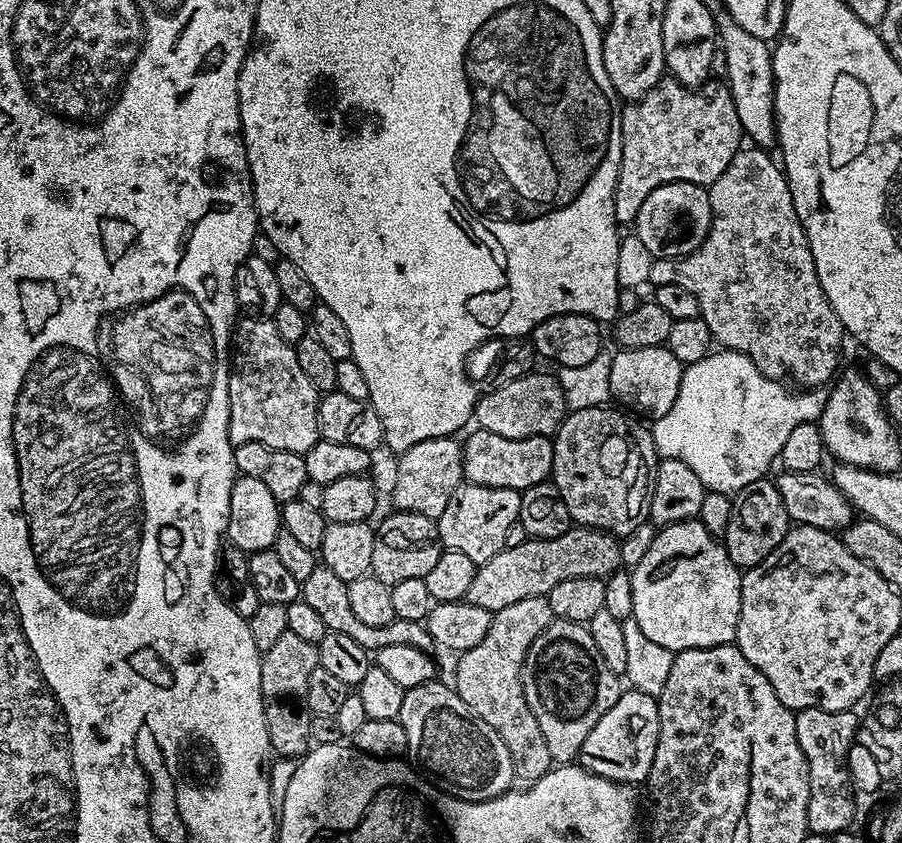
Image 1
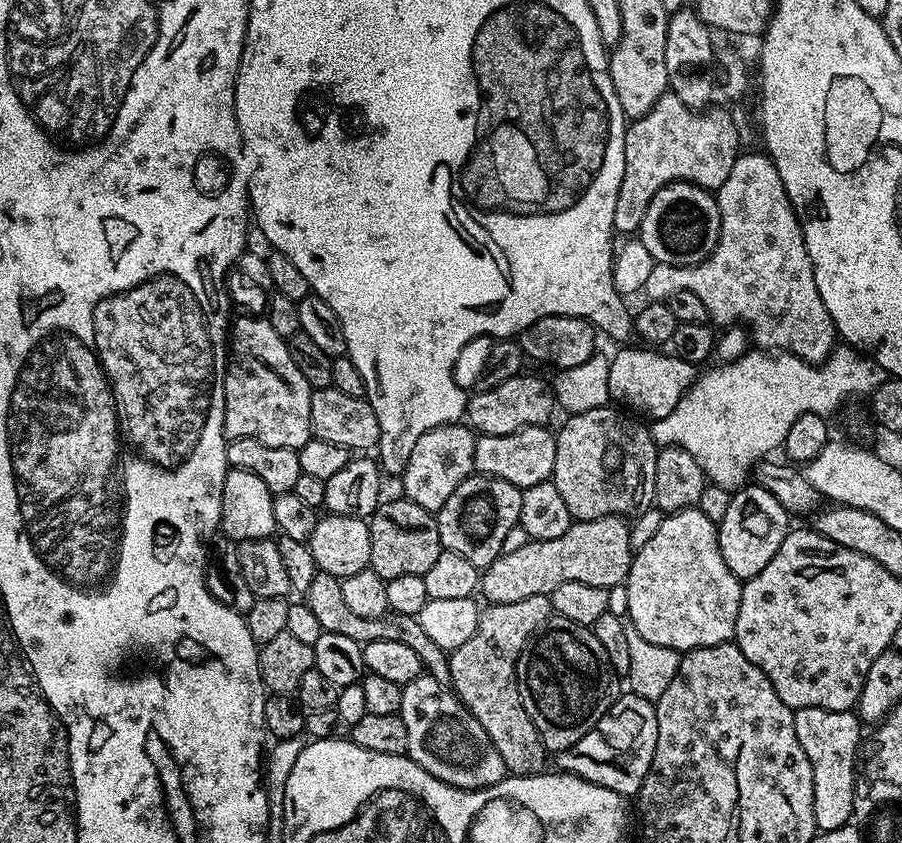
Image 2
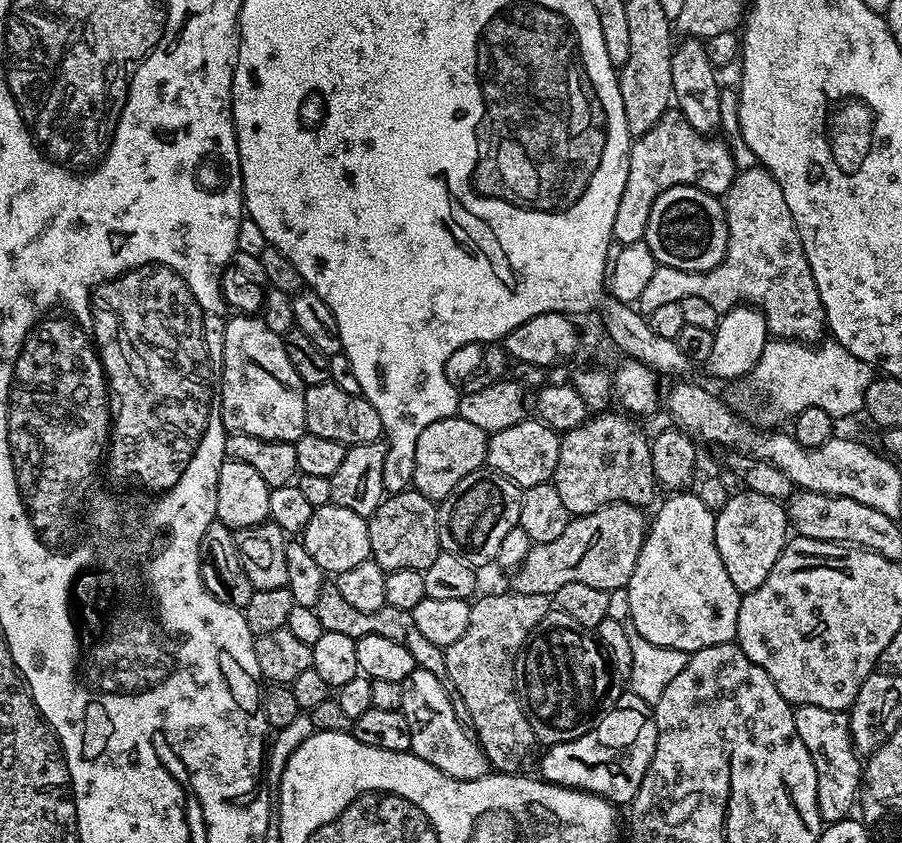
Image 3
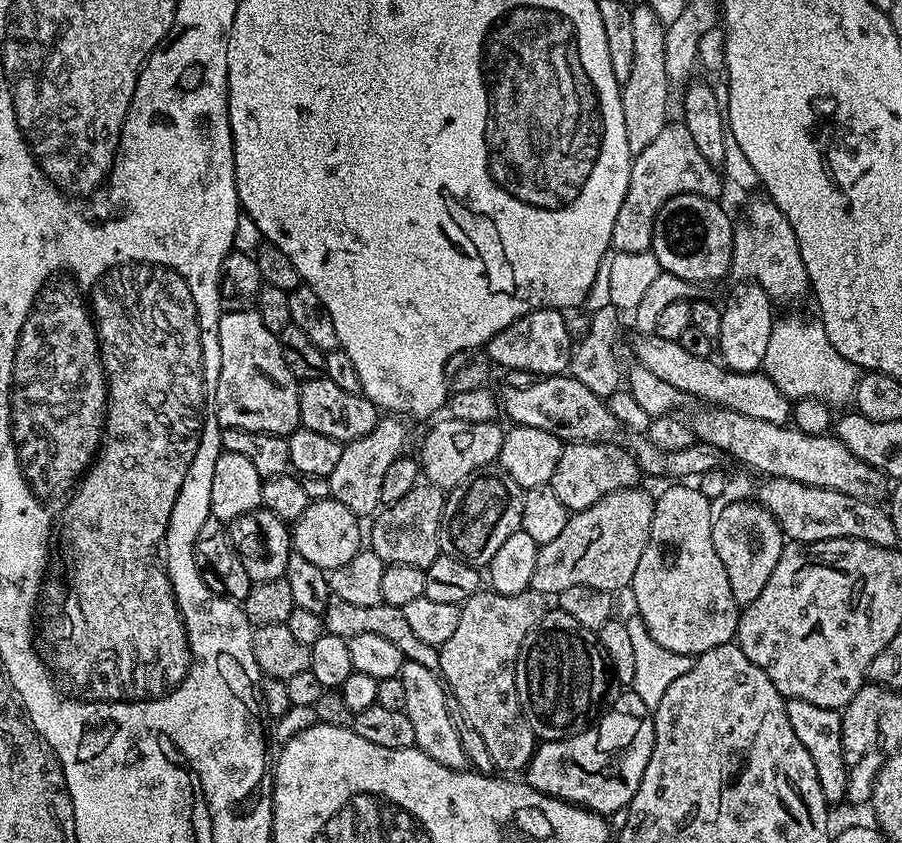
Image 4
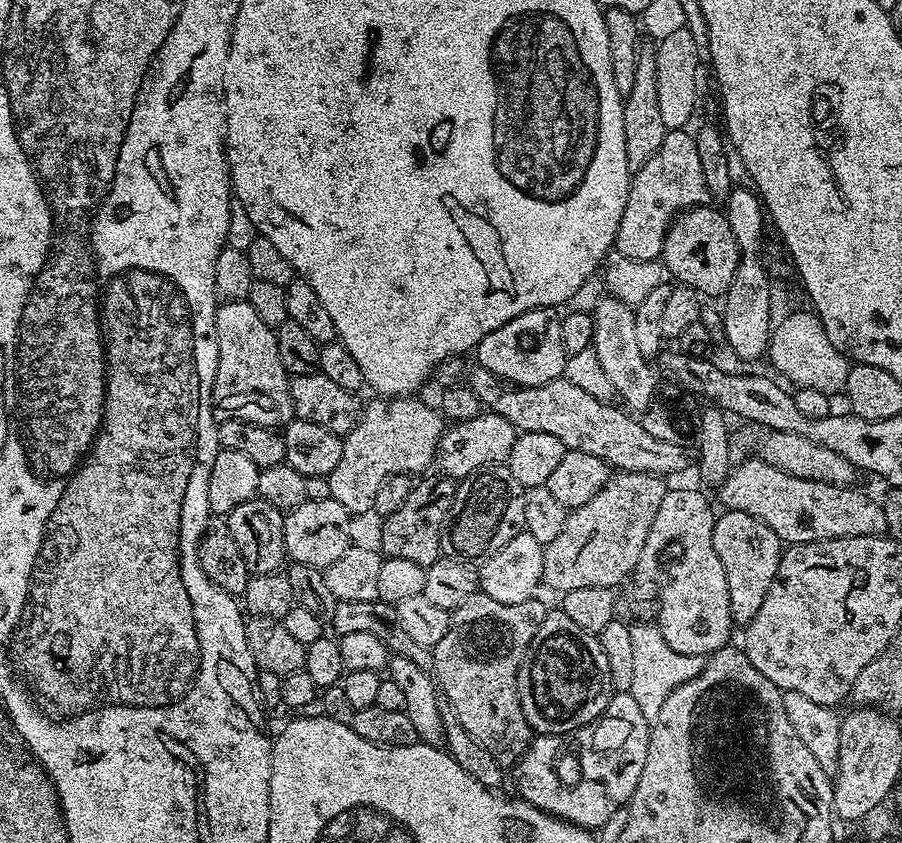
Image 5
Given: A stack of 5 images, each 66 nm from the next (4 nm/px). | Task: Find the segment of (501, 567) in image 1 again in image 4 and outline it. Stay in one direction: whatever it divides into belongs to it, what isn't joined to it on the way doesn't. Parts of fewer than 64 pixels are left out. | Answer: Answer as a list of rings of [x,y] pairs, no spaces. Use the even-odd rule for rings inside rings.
[[[637,486],[611,492],[594,506],[571,513],[566,530],[562,530],[554,542],[539,545],[531,591],[555,594],[569,586],[594,586],[616,594],[619,588],[627,589],[634,578],[634,570],[638,570],[642,550],[646,550],[656,505],[653,493],[642,489]]]

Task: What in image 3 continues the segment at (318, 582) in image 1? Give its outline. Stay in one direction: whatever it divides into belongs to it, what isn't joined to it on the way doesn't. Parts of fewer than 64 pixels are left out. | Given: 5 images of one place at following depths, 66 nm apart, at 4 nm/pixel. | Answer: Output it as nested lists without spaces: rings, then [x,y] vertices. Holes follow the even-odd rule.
[[[334,582],[324,583],[322,594],[318,594],[315,610],[318,614],[318,622],[322,622],[326,632],[346,634],[355,640],[366,634],[382,634],[382,638],[390,638],[393,642],[406,646],[406,650],[410,650],[410,658],[414,658],[416,667],[430,670],[430,674],[434,674],[434,678],[438,678],[438,682],[442,682],[446,694],[450,697],[456,696],[454,682],[450,679],[450,670],[446,670],[444,649],[434,646],[434,642],[430,642],[420,633],[411,612],[398,610],[389,604],[385,604],[382,610],[374,610],[373,612],[357,610],[354,606],[346,603],[346,598],[342,598],[342,593],[338,591],[338,586]]]

